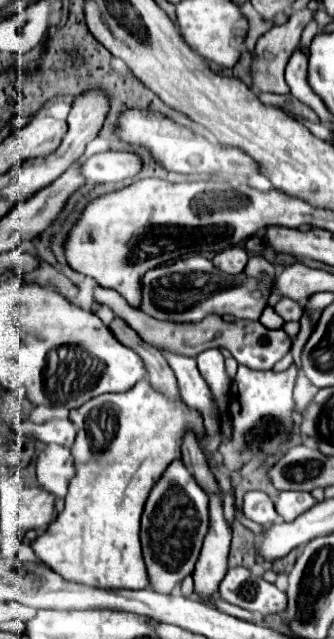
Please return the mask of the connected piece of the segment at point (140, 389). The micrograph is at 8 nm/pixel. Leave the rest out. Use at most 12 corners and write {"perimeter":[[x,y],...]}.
{"perimeter":[[144,378],[70,410],[66,508],[32,548],[142,590],[146,498],[202,414]]}

